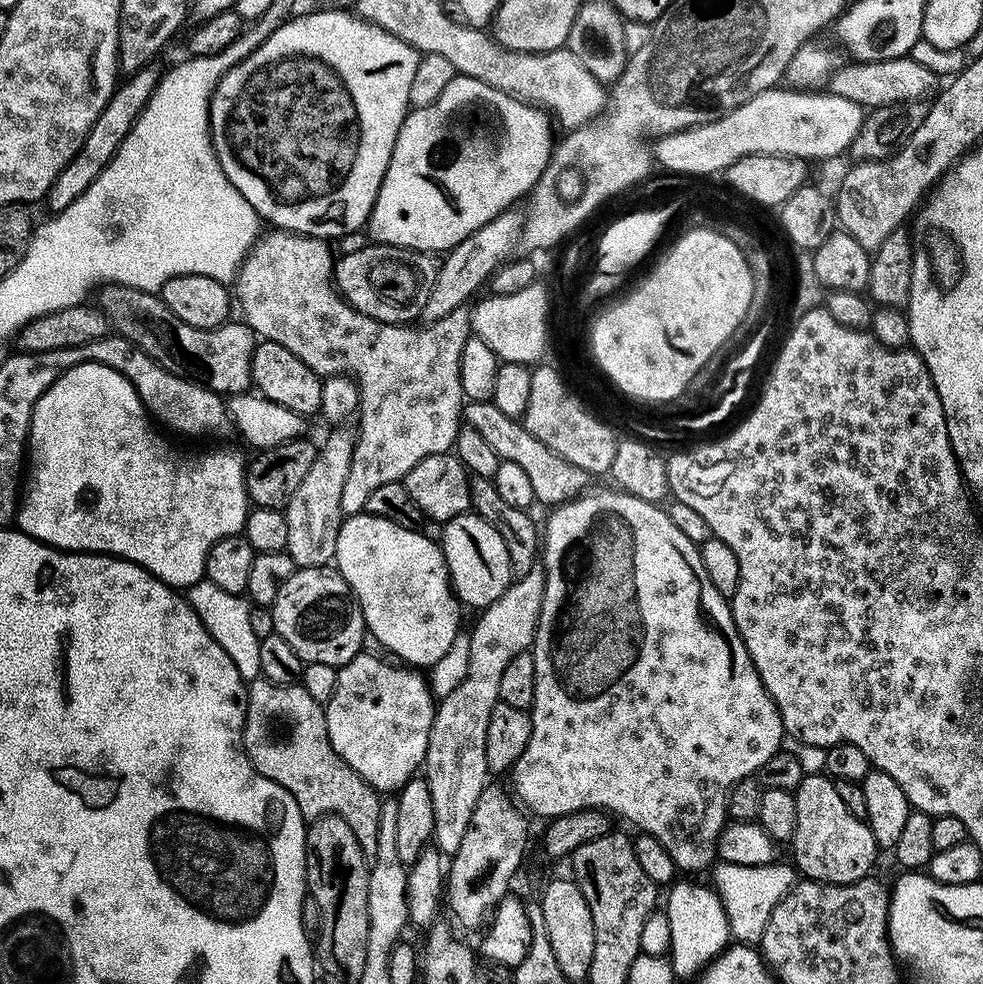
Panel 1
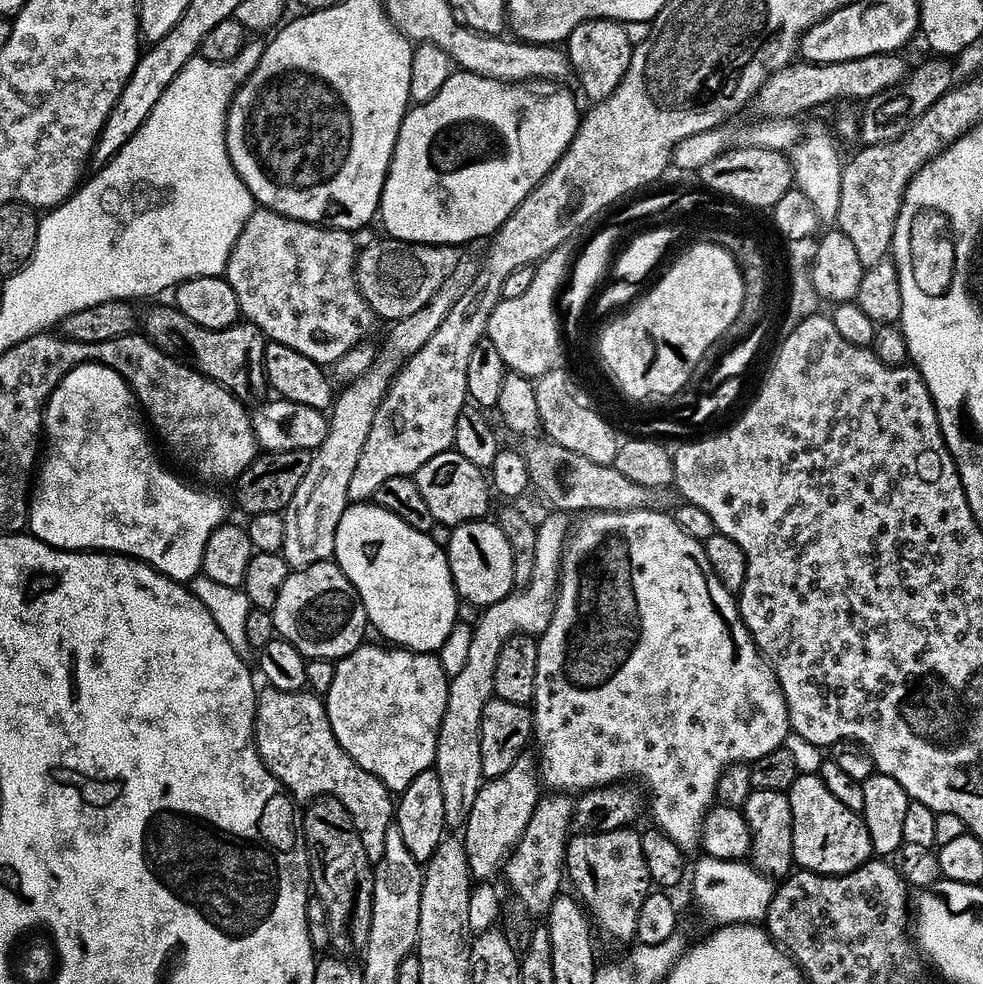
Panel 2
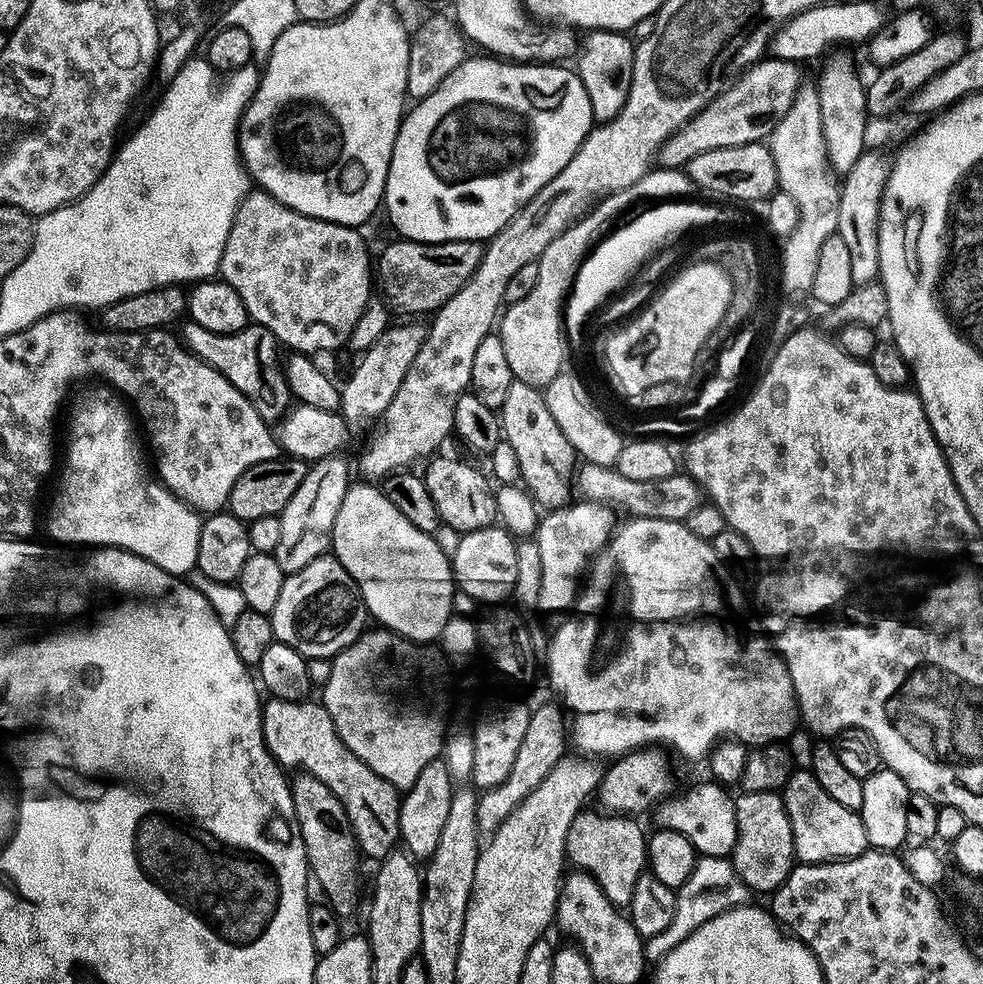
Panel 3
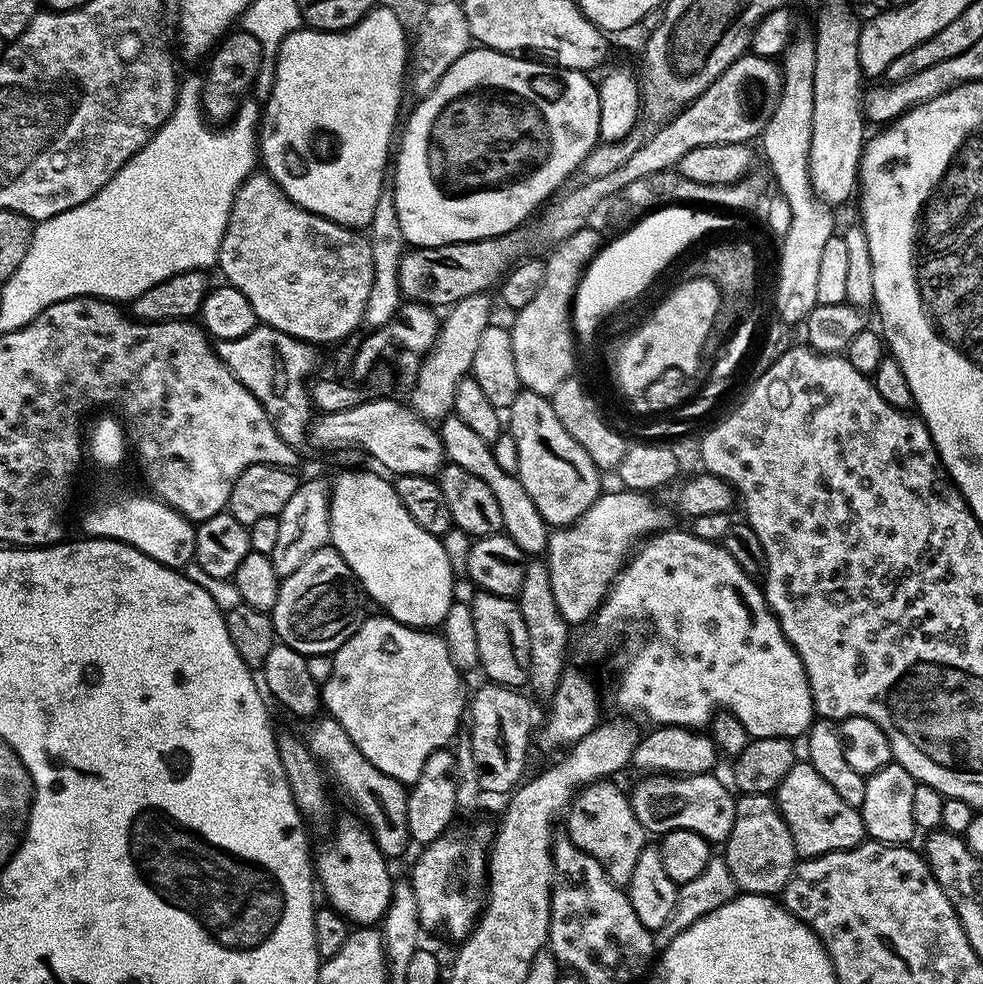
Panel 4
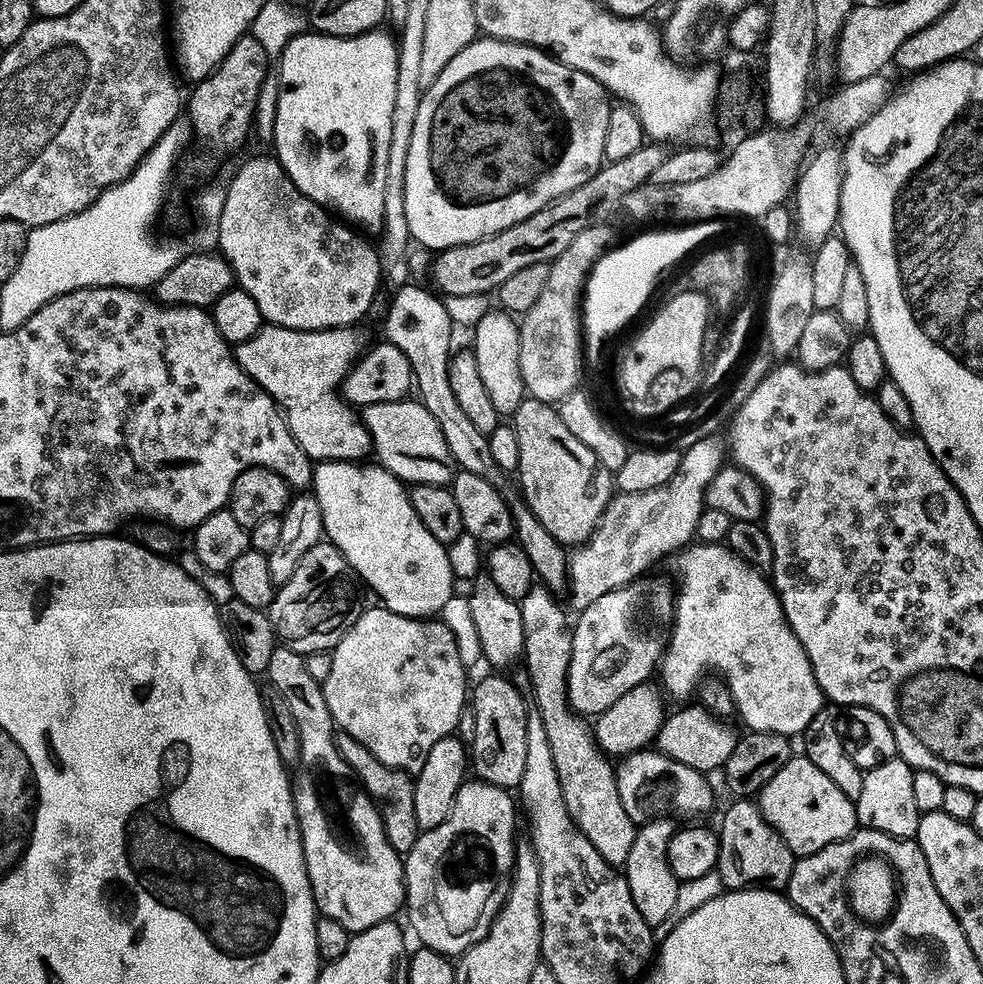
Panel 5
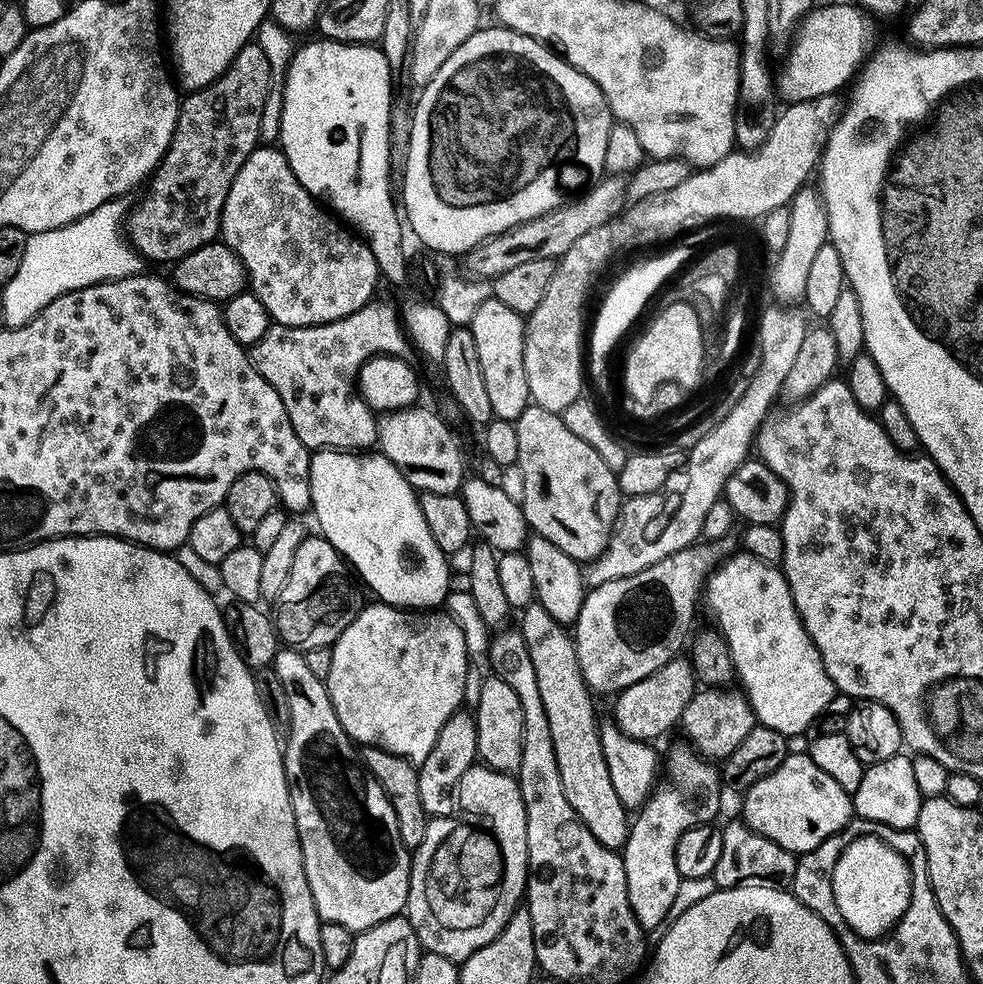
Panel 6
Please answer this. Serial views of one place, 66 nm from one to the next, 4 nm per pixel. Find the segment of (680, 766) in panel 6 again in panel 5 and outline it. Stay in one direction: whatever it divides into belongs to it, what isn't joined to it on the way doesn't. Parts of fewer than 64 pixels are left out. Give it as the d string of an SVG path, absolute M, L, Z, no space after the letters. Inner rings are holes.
M657 818L637 827L634 846L630 846L628 863L622 871L628 877L630 898L634 898L634 906L638 906L638 914L646 918L646 922L659 926L668 920L670 909L674 906L674 898L678 898L678 886L681 881L670 870L668 847L674 831L674 824L668 818Z

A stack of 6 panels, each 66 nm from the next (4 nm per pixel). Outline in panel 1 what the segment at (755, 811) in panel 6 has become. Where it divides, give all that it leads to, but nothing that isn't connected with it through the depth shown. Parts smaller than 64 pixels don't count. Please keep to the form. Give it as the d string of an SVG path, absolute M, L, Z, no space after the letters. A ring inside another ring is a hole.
M824 774L804 776L794 795L798 806L798 826L794 826L794 834L790 841L790 860L797 873L805 880L817 880L823 884L853 884L865 879L871 873L868 871L876 864L878 845L870 826L861 817L846 810L846 802L842 802L836 789L836 780Z

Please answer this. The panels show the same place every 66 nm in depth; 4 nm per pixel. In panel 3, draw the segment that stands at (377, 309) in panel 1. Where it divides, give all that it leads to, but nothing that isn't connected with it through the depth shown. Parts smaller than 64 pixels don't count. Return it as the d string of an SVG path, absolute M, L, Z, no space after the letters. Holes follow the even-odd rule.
M396 238L378 256L378 284L384 287L383 299L389 309L400 312L434 314L478 270L485 245L479 240L447 240L437 244L418 244L414 240Z

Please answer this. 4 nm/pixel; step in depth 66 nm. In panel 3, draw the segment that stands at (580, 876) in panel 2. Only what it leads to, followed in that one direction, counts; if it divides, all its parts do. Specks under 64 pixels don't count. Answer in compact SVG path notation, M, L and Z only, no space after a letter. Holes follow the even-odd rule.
M581 810L574 818L566 834L564 851L567 859L572 860L581 872L590 873L602 886L606 898L617 906L626 906L632 900L638 878L645 875L648 858L646 832L636 825L631 816L601 814L599 811Z

